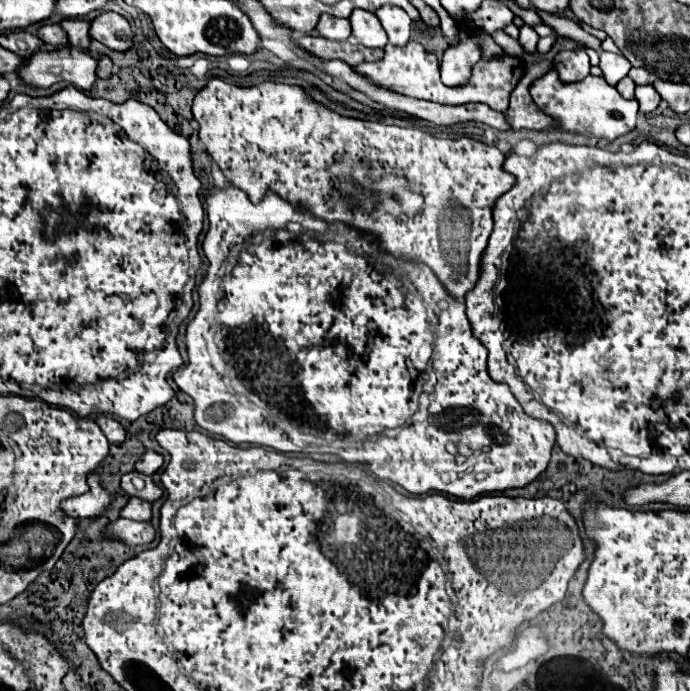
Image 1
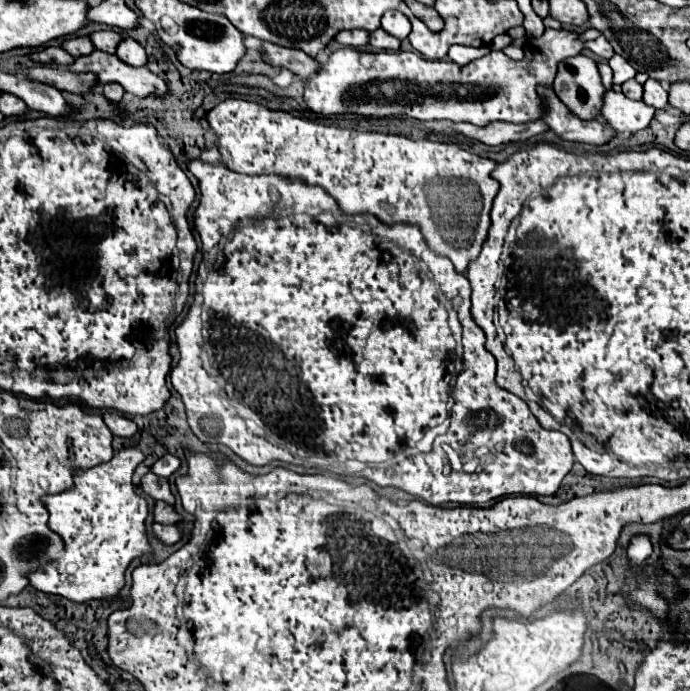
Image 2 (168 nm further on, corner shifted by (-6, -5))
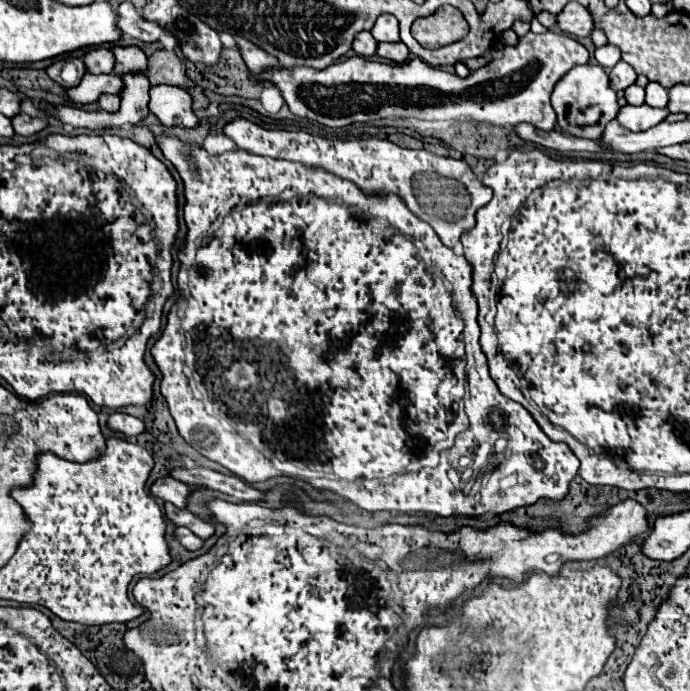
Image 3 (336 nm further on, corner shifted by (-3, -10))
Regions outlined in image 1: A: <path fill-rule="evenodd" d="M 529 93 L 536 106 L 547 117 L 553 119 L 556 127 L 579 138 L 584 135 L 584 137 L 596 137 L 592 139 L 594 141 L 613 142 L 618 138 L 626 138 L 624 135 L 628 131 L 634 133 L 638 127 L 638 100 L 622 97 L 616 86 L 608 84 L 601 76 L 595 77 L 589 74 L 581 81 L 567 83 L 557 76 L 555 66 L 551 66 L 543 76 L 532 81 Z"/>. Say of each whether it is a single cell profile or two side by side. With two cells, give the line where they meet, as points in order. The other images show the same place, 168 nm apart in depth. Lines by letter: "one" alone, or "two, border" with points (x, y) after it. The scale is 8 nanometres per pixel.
A: one

